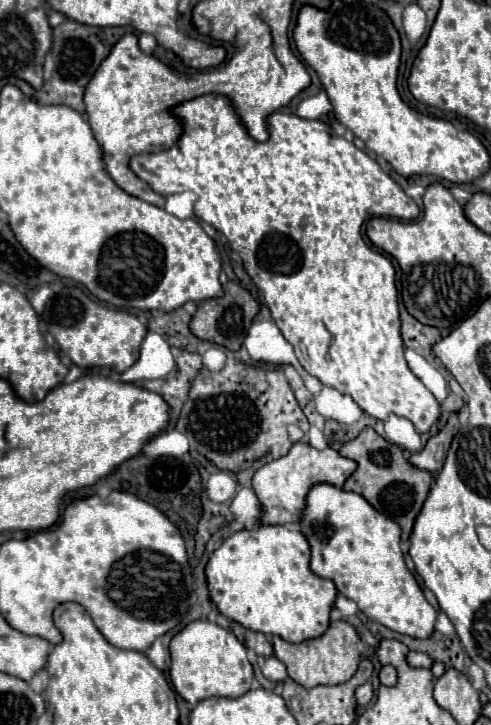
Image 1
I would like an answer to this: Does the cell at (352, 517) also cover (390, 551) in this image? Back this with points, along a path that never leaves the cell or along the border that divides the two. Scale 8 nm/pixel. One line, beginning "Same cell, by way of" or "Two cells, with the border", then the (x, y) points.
Same cell, by way of (384, 551)

